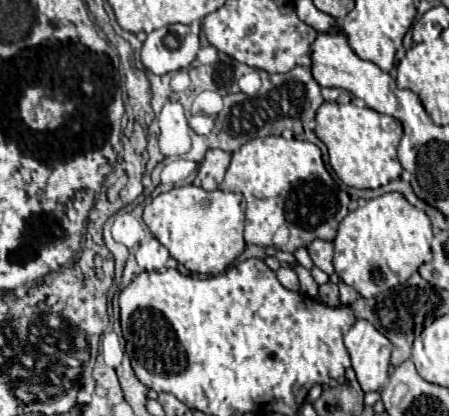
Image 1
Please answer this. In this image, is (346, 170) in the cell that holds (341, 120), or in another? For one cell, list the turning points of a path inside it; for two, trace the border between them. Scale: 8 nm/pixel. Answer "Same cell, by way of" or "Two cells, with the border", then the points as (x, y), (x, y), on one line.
Same cell, by way of (345, 144)

